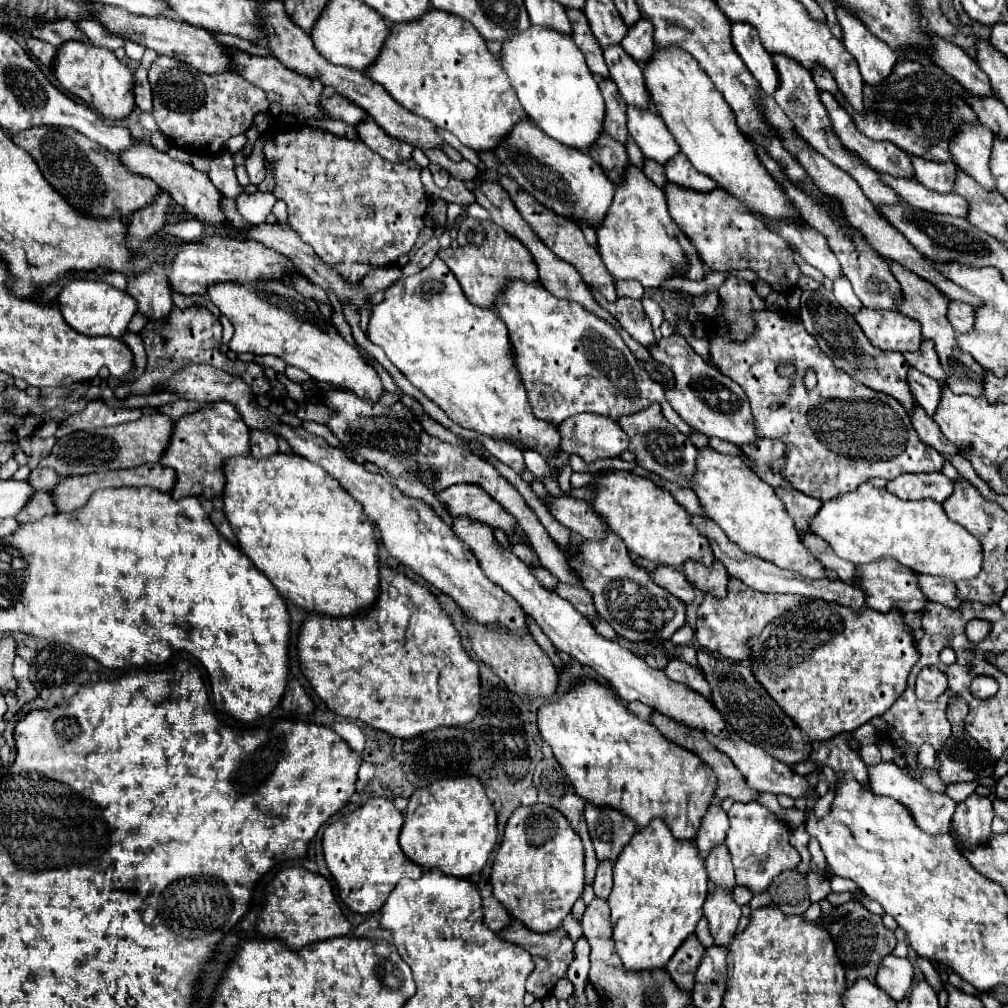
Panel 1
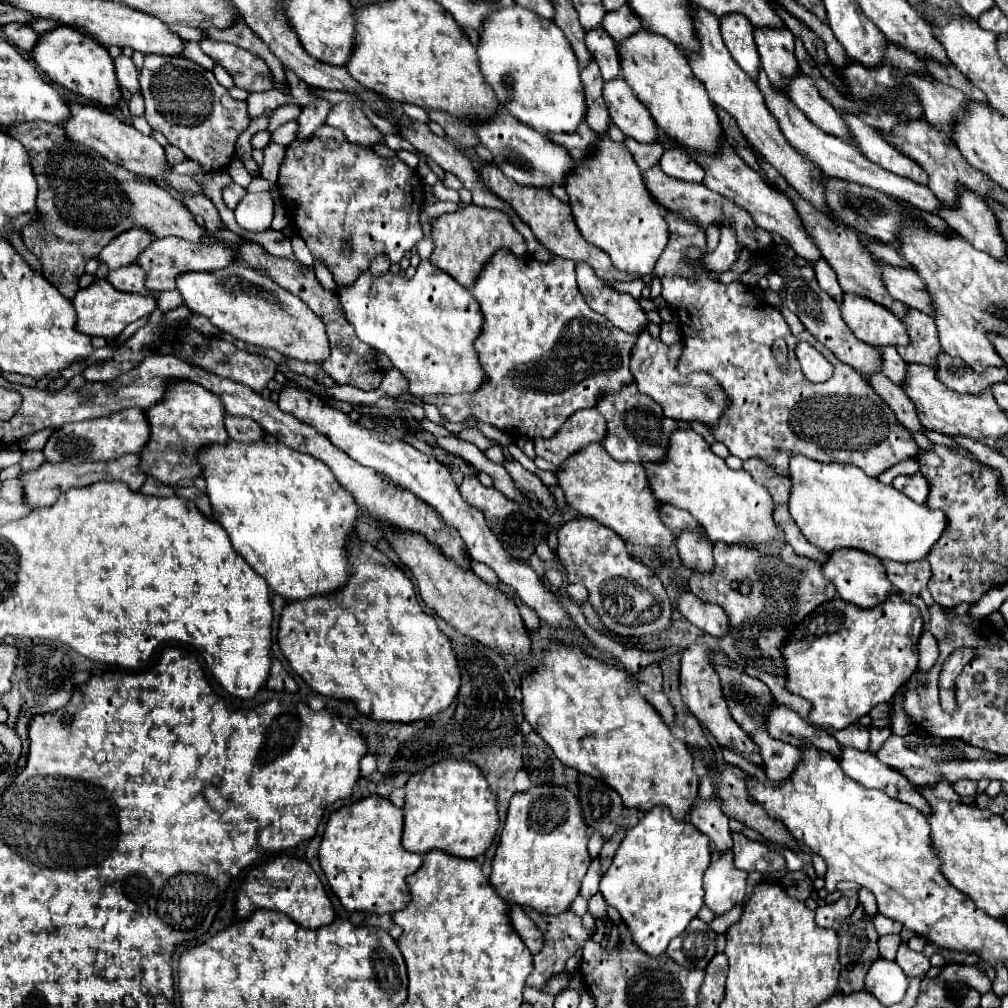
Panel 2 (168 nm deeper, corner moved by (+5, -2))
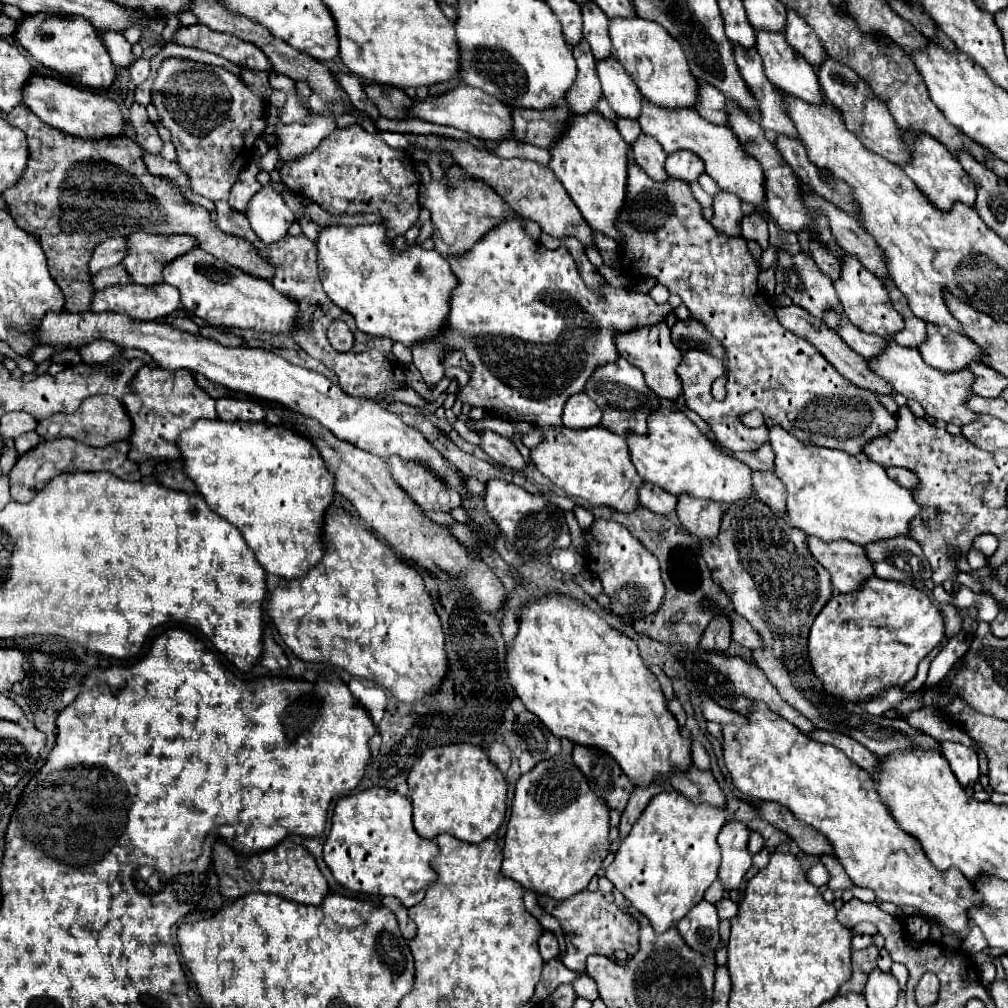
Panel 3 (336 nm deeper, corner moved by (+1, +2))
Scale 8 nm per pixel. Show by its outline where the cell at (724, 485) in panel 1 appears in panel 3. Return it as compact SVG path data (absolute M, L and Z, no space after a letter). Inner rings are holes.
M665 408L653 412L649 416L647 436L629 434L627 444L639 476L673 496L687 492L693 498L723 502L723 512L727 512L731 504L755 494L751 480L753 470L741 460L713 448L713 442L709 442L683 412L671 412Z

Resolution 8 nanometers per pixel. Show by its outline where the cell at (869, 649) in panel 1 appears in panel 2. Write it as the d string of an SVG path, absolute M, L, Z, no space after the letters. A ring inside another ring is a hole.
M889 594L883 604L873 608L859 608L841 598L833 598L821 604L805 622L793 628L793 636L783 646L789 690L813 704L809 712L809 722L815 726L845 728L857 722L861 716L869 714L881 702L889 702L901 684L905 684L917 668L917 648L915 640L923 634L923 618L919 608L909 604L901 594Z

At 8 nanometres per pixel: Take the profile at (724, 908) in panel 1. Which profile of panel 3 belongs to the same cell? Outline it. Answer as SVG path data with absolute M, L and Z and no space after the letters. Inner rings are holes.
M729 822L719 832L719 848L721 848L721 866L719 880L725 892L739 890L745 872L751 868L751 856L747 850L749 830L741 822Z

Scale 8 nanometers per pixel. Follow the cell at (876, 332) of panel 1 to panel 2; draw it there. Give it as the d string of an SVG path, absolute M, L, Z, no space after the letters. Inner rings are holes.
M845 292L841 316L853 334L871 346L905 346L909 342L903 322L865 296Z

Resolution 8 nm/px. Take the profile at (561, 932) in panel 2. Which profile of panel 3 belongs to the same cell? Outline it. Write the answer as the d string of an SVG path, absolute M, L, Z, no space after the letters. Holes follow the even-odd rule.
M583 890L575 896L571 896L567 902L559 902L559 906L555 902L549 902L547 898L543 898L543 910L547 910L549 914L559 918L559 924L565 932L565 940L569 942L567 958L561 958L561 962L571 970L579 970L583 974L585 972L585 956L589 956L589 954L609 956L615 950L625 950L627 954L637 952L637 946L639 946L639 924L637 924L637 920L631 918L629 914L621 912L615 904L605 902L605 898L599 892Z

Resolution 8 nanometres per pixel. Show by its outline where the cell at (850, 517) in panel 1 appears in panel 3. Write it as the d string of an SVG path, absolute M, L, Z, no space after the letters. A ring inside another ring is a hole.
M775 426L769 432L775 450L775 476L787 488L787 522L809 536L825 542L849 540L859 546L889 538L911 538L911 522L921 514L913 494L891 480L885 468L863 454L851 456L841 450L809 446Z

